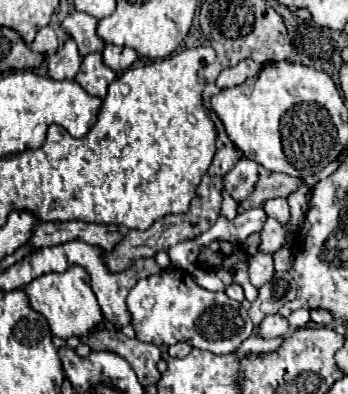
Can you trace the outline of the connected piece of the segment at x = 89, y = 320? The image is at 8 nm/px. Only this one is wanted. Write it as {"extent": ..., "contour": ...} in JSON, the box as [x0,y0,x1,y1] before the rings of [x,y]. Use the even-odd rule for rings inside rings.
{"extent":[24,265,104,337],"contour":[[[70,265],[64,273],[40,275],[30,285],[26,285],[24,291],[30,299],[30,305],[46,317],[54,337],[84,337],[92,327],[96,327],[104,319],[96,295],[90,287],[90,275],[80,265]]]}

